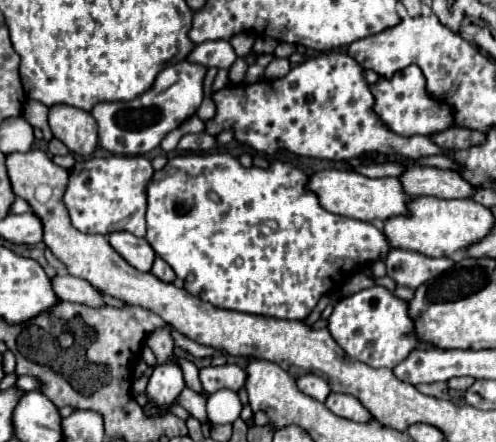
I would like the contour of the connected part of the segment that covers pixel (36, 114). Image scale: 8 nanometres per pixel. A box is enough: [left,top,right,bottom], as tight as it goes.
[23,101,53,141]

